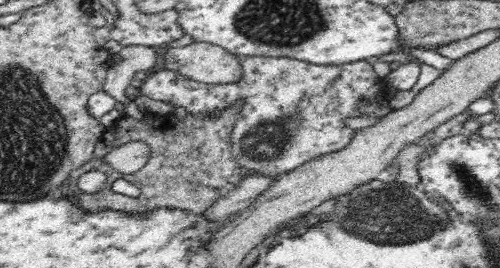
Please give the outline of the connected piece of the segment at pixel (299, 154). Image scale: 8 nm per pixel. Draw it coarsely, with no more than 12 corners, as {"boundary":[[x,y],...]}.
{"boundary":[[245,56],[211,85],[162,69],[141,95],[213,117],[245,171],[283,174],[345,147],[369,61]]}

